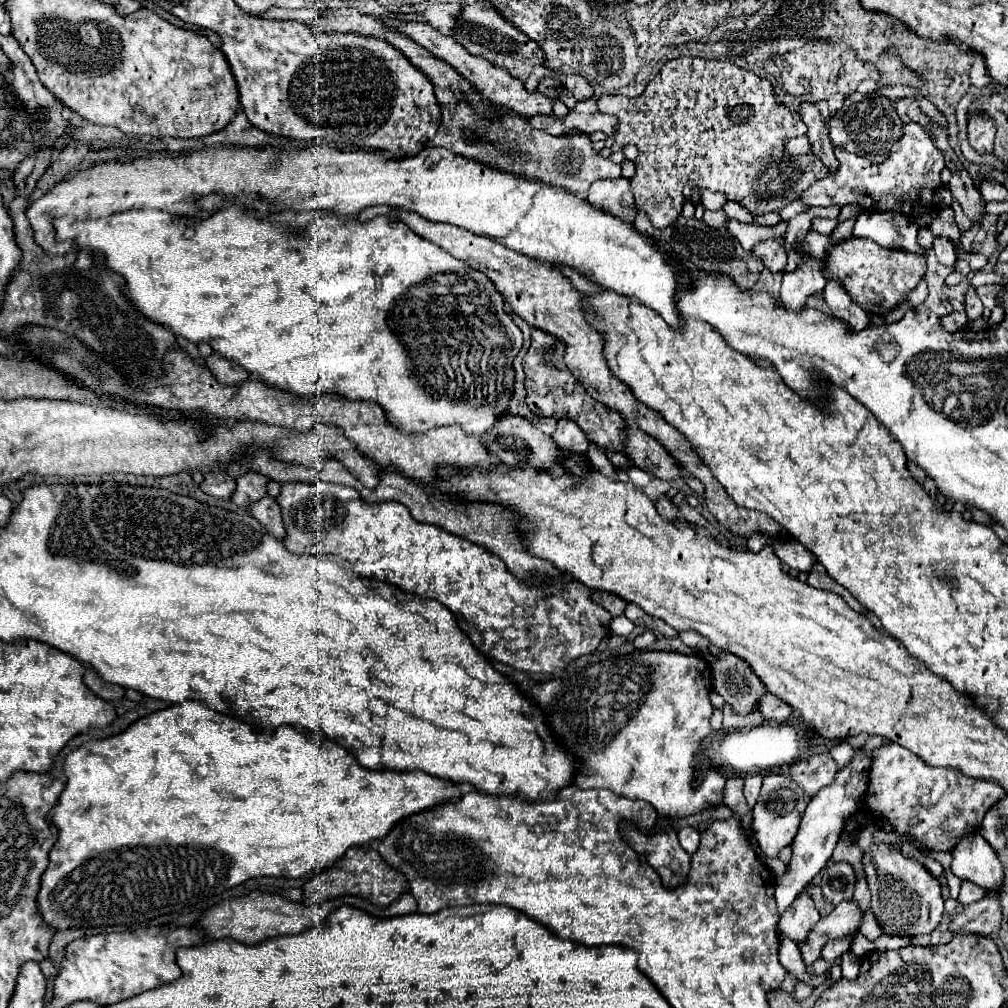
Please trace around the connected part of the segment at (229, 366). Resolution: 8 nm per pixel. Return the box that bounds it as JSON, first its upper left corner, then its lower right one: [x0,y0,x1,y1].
[205,352,249,386]

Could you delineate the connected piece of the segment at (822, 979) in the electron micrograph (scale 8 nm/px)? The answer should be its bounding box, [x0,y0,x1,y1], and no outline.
[779,938,829,986]

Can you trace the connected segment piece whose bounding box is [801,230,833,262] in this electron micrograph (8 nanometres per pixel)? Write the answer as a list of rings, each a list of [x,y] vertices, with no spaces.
[[[809,232],[807,236],[801,242],[801,249],[809,252],[812,258],[815,258],[819,262],[823,262],[826,254],[827,248],[831,246],[833,242],[827,238],[827,236],[821,236],[817,232]]]

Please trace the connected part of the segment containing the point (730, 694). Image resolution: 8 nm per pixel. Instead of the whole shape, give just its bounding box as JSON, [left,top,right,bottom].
[709,652,767,714]

